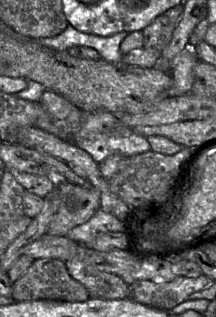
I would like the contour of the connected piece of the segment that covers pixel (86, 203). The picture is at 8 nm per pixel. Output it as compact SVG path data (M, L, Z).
M68 181L57 182L59 206L47 233L66 236L74 227L87 222L100 209L100 193Z

